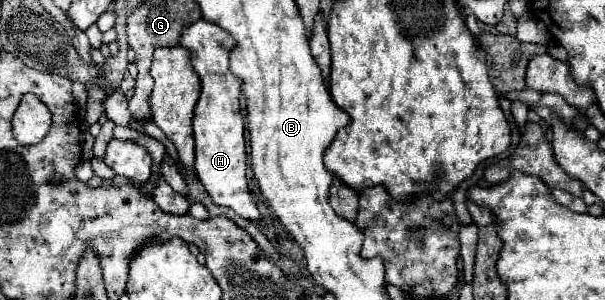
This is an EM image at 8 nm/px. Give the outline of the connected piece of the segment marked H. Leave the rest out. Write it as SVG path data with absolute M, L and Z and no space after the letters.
M205 19L183 29L181 45L189 49L191 63L201 77L201 97L195 107L195 171L213 203L229 207L249 221L261 221L261 213L251 199L247 187L247 147L245 147L245 119L241 115L241 81L229 71L229 53L233 39L219 25Z

